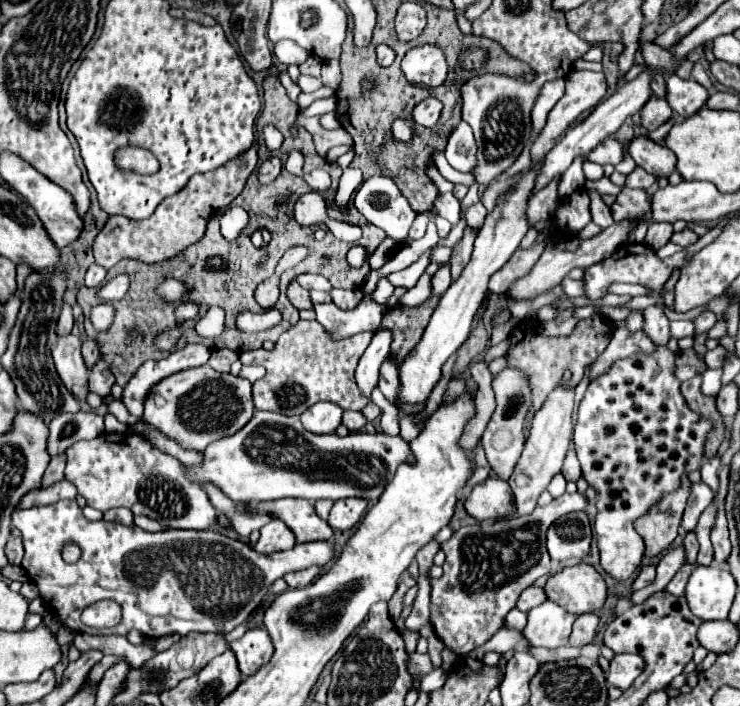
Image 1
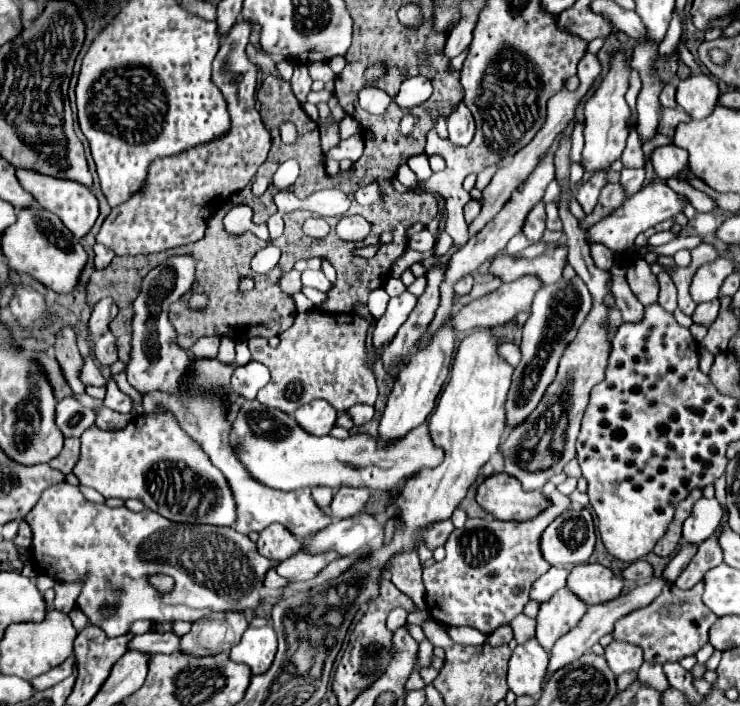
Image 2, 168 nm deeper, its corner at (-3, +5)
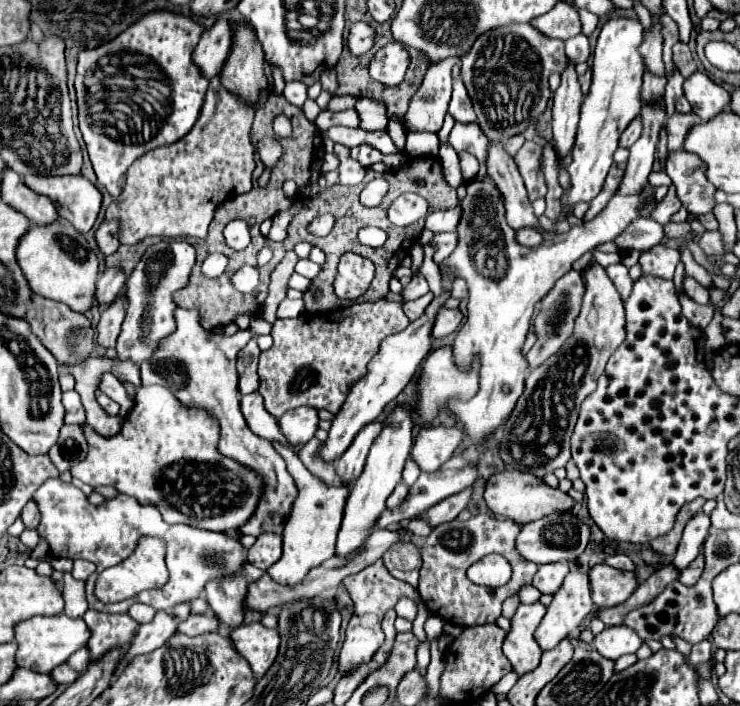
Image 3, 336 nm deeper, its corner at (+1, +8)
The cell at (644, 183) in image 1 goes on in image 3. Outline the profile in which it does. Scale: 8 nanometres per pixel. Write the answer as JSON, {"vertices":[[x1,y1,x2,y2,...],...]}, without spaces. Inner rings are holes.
{"vertices":[[640,116,636,120,632,120,632,124,624,130,624,134,620,138,620,148,630,148,638,138,640,138]]}

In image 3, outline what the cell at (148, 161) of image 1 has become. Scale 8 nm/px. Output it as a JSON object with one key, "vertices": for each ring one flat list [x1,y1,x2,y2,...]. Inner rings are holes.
{"vertices":[[220,74,210,80,210,88,206,92,204,112,196,122,196,128,184,140,178,140,170,146,154,148,146,152,128,168,126,184,122,194,108,206,106,220,116,220,118,226,118,240,120,244,138,244,148,236,164,236,164,238,180,238,180,236,207,236,208,224,212,222,214,210,226,200,236,194,249,192,253,185,252,173,256,168,256,147,252,144,250,130,252,130,254,110,240,100,236,94,222,88]]}

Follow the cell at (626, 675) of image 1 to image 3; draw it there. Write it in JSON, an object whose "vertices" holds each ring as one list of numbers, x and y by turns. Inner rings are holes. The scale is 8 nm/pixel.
{"vertices":[[608,626,604,632,594,636,592,646,604,658,616,660,624,654,634,654,642,646,642,640,636,636,636,632,632,632,632,628]]}

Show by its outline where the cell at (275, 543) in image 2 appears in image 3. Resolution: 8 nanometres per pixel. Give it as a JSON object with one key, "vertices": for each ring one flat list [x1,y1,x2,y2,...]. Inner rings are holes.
{"vertices":[[264,532,248,548,248,562,260,570,268,570,282,556,282,538,272,532]]}

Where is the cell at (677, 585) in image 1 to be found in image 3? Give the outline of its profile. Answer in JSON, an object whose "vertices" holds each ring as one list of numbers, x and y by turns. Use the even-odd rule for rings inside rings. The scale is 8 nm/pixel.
{"vertices":[[700,548,698,558,692,560,692,562,690,562,682,572,680,572,678,580,680,580,684,586,692,586,692,584,696,584,696,580,700,578,702,568,704,568,704,548]]}

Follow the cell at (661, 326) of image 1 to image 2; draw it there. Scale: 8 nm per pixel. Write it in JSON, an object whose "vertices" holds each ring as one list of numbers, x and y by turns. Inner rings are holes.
{"vertices":[[666,271,658,273,656,277,658,277,658,283,660,283,660,297,658,297,660,305,666,311,674,311,676,309,676,287,674,287,672,277]]}

